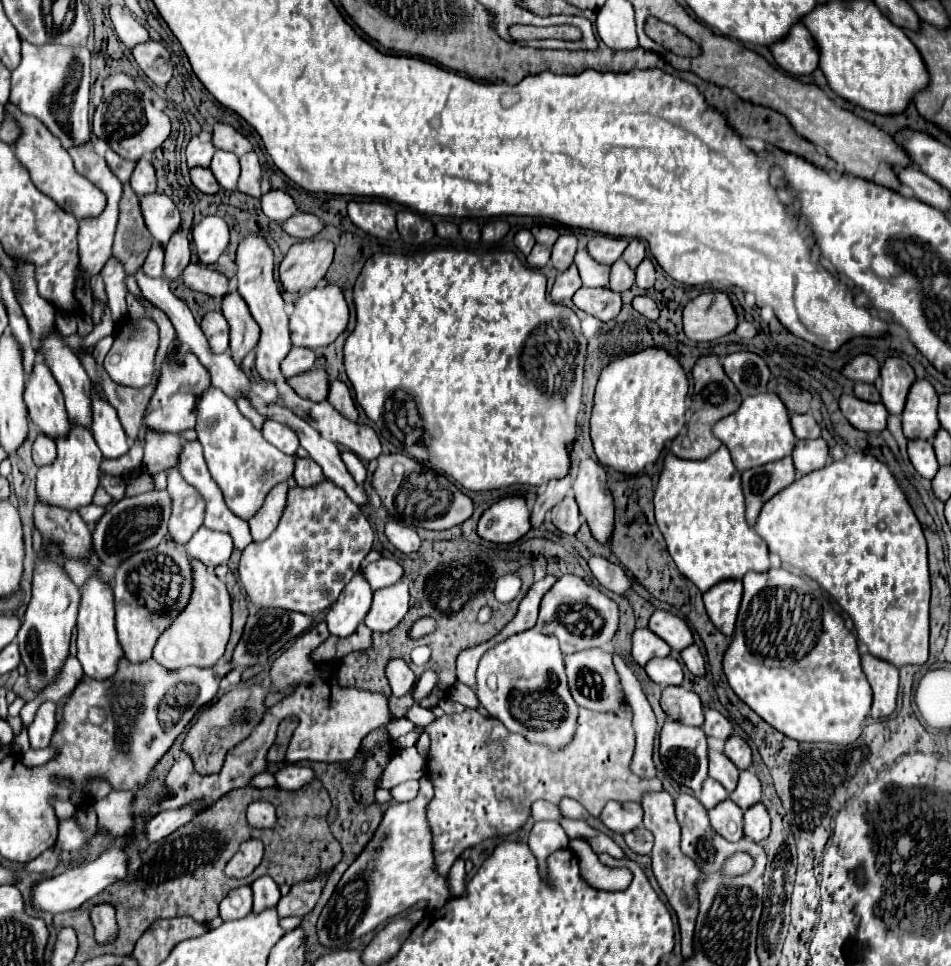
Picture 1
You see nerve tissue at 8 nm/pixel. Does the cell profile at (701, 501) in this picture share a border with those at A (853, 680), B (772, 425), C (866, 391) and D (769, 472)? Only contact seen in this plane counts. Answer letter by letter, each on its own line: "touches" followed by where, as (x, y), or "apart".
A: touches (756, 571)
B: touches (731, 458)
C: apart
D: touches (744, 502)

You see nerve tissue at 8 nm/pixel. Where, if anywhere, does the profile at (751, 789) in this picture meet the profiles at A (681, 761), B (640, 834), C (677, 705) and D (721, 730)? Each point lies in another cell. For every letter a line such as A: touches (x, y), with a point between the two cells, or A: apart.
A: apart
B: apart
C: apart
D: apart

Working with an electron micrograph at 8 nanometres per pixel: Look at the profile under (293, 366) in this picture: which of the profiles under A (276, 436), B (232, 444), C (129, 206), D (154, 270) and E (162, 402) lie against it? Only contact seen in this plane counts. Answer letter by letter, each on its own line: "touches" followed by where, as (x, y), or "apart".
A: apart
B: apart
C: apart
D: apart
E: apart

